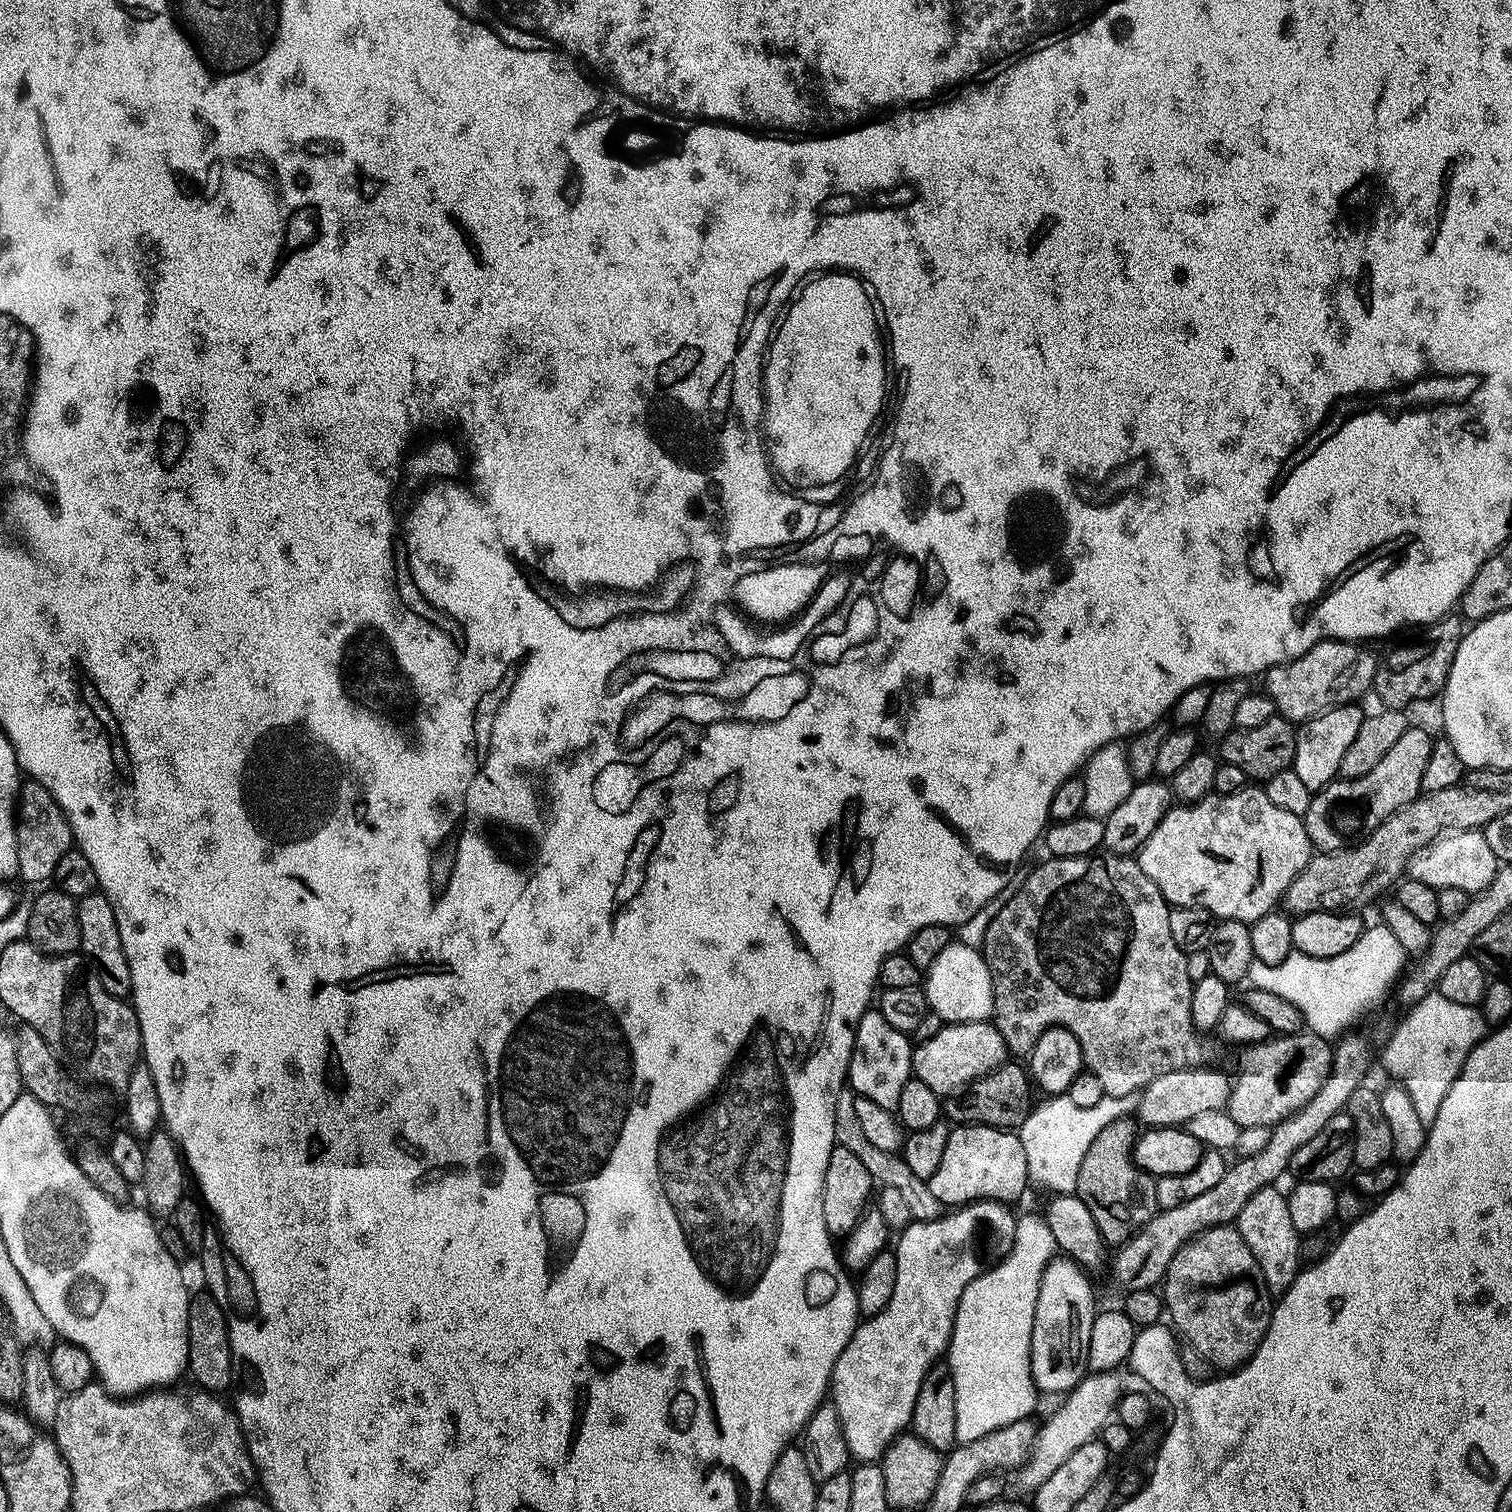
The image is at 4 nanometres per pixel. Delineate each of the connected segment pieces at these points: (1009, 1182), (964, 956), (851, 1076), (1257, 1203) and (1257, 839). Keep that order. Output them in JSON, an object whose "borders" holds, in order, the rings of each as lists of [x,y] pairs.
{"borders":[[[[962,1124],[949,1131],[942,1162],[938,1162],[938,1170],[926,1183],[941,1206],[967,1206],[982,1200],[1011,1205],[1030,1188],[1026,1150],[1015,1131]]],[[[957,942],[946,945],[927,969],[922,987],[929,1009],[949,1024],[987,1021],[992,1016],[992,975],[983,955],[970,946]]],[[[879,1010],[865,1012],[856,1027],[856,1041],[848,1067],[847,1083],[856,1096],[865,1096],[870,1102],[878,1102],[878,1106],[894,1110],[898,1106],[898,1097],[902,1094],[902,1086],[913,1075],[912,1050],[914,1044],[909,1033],[894,1030],[886,1018],[882,1018]]],[[[1271,1186],[1258,1190],[1242,1207],[1234,1227],[1240,1231],[1246,1246],[1254,1254],[1262,1274],[1266,1278],[1266,1286],[1274,1294],[1283,1294],[1296,1281],[1302,1271],[1300,1255],[1301,1233],[1296,1231],[1294,1222],[1290,1222],[1290,1206],[1287,1195]]],[[[1248,787],[1221,795],[1217,808],[1208,809],[1204,802],[1169,808],[1154,834],[1141,846],[1138,862],[1169,905],[1205,908],[1213,918],[1237,920],[1251,926],[1283,901],[1290,882],[1306,867],[1314,849],[1303,819],[1290,814],[1290,810],[1282,810],[1282,806],[1274,806],[1263,787]]]]}

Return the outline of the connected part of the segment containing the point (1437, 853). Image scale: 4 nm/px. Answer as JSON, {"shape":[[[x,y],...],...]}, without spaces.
{"shape":[[[1483,831],[1445,834],[1440,839],[1420,849],[1410,861],[1410,876],[1413,880],[1426,882],[1434,889],[1457,888],[1469,894],[1481,892],[1494,878],[1498,861],[1494,850],[1486,842]]]}

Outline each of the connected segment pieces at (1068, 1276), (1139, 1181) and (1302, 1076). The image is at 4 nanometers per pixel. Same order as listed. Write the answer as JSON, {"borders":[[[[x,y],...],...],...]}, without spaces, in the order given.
{"borders":[[[[1053,1258],[1042,1274],[1032,1331],[1032,1380],[1041,1393],[1067,1394],[1089,1371],[1088,1343],[1098,1307],[1096,1308],[1096,1300],[1092,1297],[1092,1284],[1088,1279],[1089,1273],[1071,1258]]],[[[1119,1116],[1098,1134],[1090,1150],[1086,1150],[1086,1158],[1082,1160],[1078,1174],[1075,1195],[1086,1202],[1090,1214],[1094,1214],[1094,1222],[1108,1246],[1125,1244],[1158,1211],[1156,1180],[1149,1172],[1142,1171],[1132,1157],[1137,1135],[1137,1121]]],[[[1311,1030],[1295,1032],[1293,1036],[1273,1035],[1262,1044],[1254,1044],[1243,1049],[1240,1065],[1231,1081],[1231,1092],[1226,1107],[1227,1114],[1234,1118],[1240,1129],[1254,1126],[1273,1127],[1293,1116],[1322,1090],[1322,1084],[1332,1072],[1333,1045],[1323,1036]]]]}

